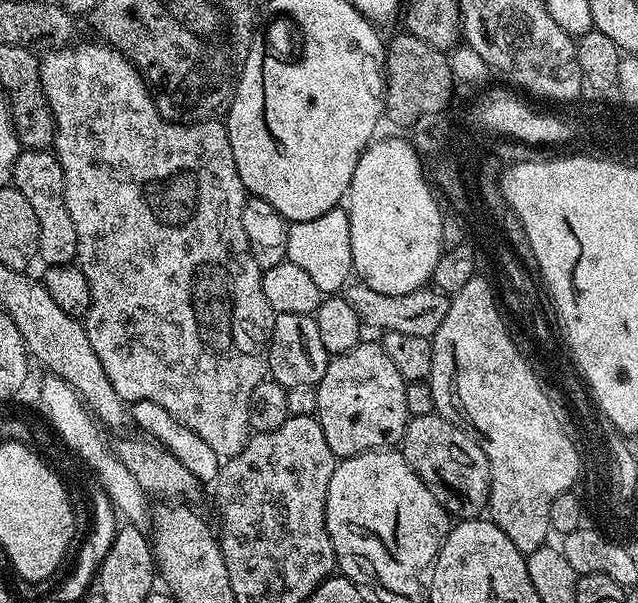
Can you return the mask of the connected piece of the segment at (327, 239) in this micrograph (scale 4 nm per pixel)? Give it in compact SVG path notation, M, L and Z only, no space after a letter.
M336 208L313 220L290 223L287 227L287 261L303 269L324 296L338 295L353 278L353 244L346 209Z

